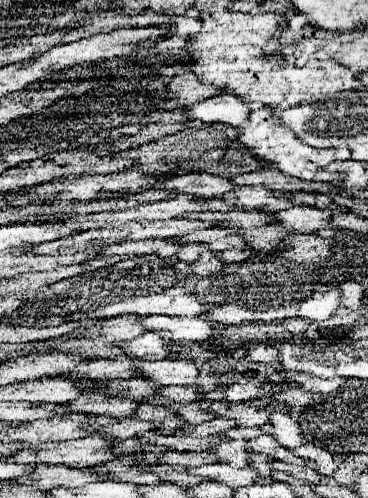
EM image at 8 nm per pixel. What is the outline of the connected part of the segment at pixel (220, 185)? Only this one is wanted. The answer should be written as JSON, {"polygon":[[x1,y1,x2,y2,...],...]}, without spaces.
{"polygon":[[187,172,169,178,163,184,157,184,155,188,165,188,171,190,175,188,181,194,193,194,199,198,217,198,223,196,225,192,231,192,237,184,233,184,231,178,227,176,215,176,209,172]]}

